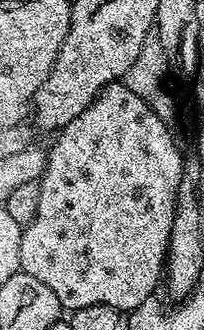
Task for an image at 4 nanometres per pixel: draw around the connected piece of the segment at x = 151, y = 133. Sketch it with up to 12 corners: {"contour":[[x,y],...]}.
{"contour":[[124,83],[49,146],[21,272],[63,310],[164,277],[184,154]]}

